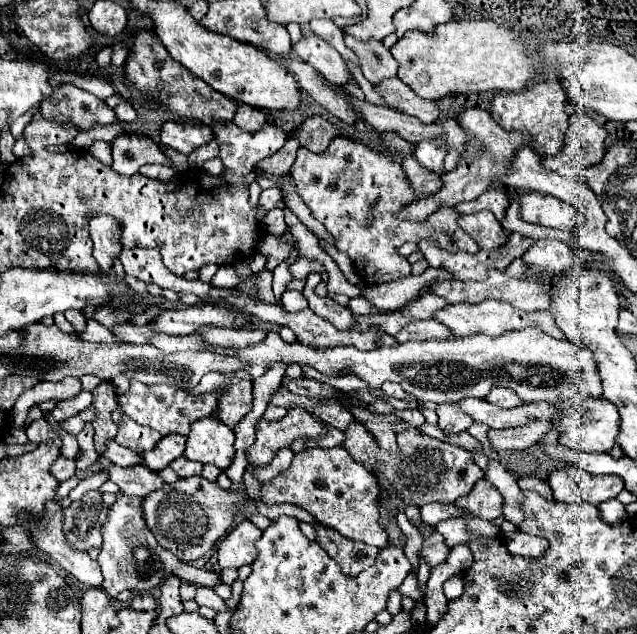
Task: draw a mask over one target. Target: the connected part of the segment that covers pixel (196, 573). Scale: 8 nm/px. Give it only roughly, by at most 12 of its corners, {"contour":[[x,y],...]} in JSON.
{"contour":[[119,492],[103,526],[101,588],[153,590],[169,574],[213,588],[219,574],[155,542],[141,498]]}

